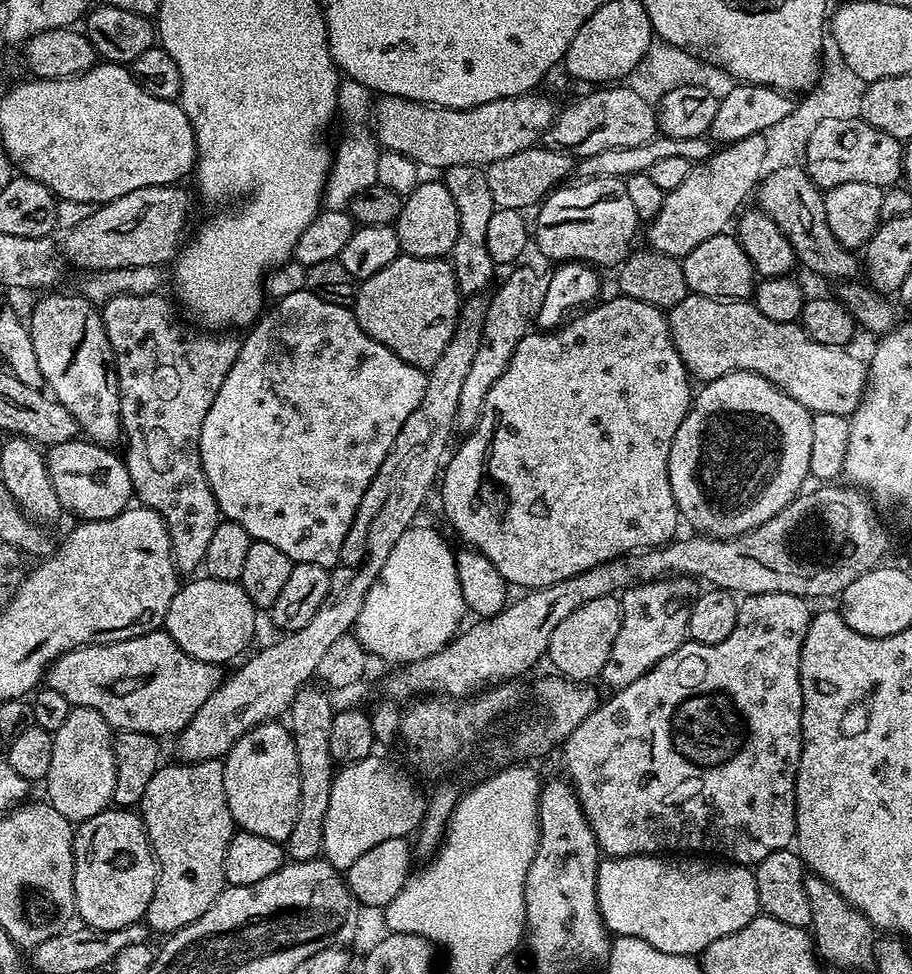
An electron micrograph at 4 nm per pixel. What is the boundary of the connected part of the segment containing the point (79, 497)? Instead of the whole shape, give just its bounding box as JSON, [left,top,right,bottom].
[46,438,134,521]

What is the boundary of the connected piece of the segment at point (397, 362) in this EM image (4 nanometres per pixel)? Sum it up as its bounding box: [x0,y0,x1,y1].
[200,290,428,570]

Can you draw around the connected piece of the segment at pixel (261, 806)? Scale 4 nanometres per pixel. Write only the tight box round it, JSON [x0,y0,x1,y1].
[223,723,298,842]

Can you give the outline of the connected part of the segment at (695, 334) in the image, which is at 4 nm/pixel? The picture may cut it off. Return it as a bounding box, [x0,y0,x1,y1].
[667,294,868,417]

